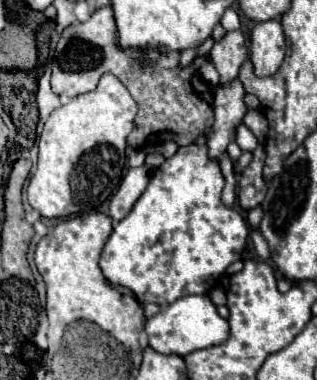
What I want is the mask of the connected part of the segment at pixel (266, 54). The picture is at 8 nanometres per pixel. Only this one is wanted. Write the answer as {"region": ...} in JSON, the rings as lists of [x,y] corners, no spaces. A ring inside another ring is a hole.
{"region":[[[270,19],[256,23],[250,43],[250,59],[254,63],[256,75],[274,75],[286,55],[286,41],[280,21]]]}

